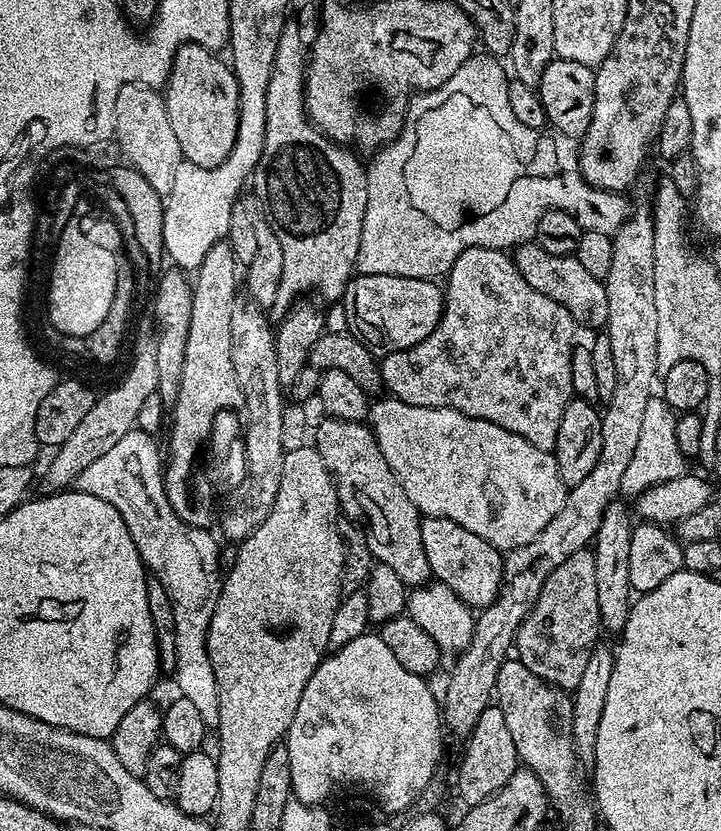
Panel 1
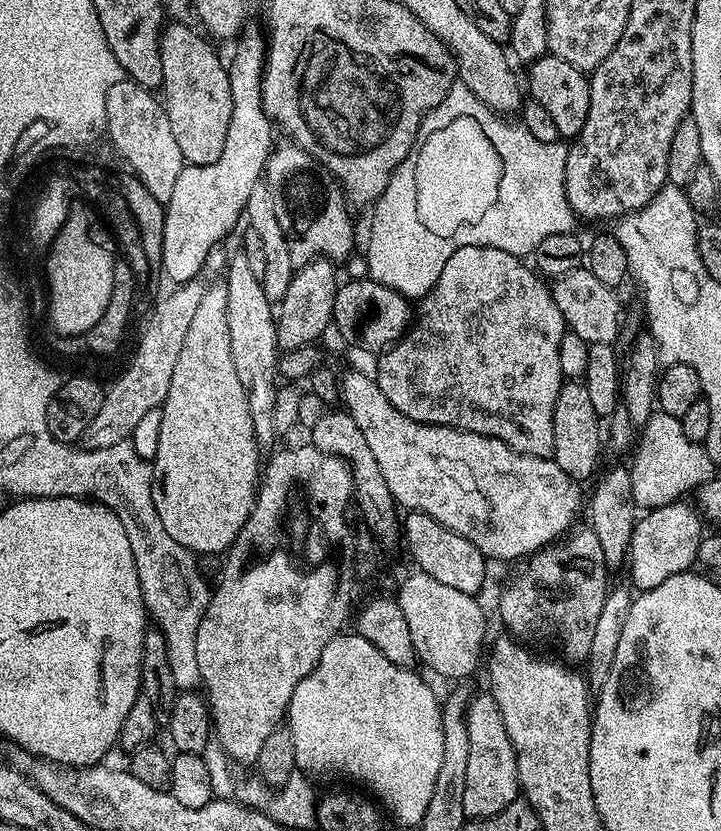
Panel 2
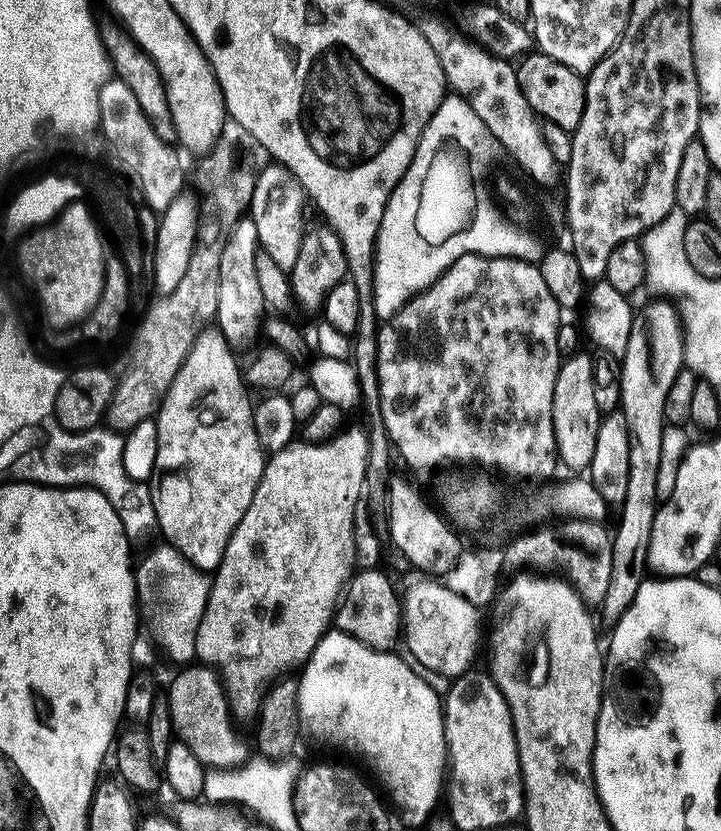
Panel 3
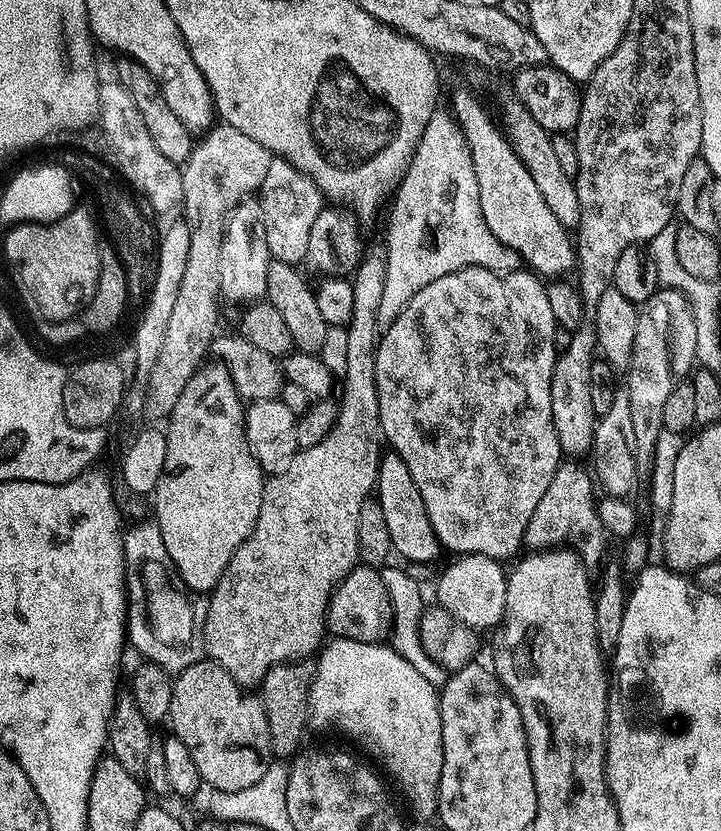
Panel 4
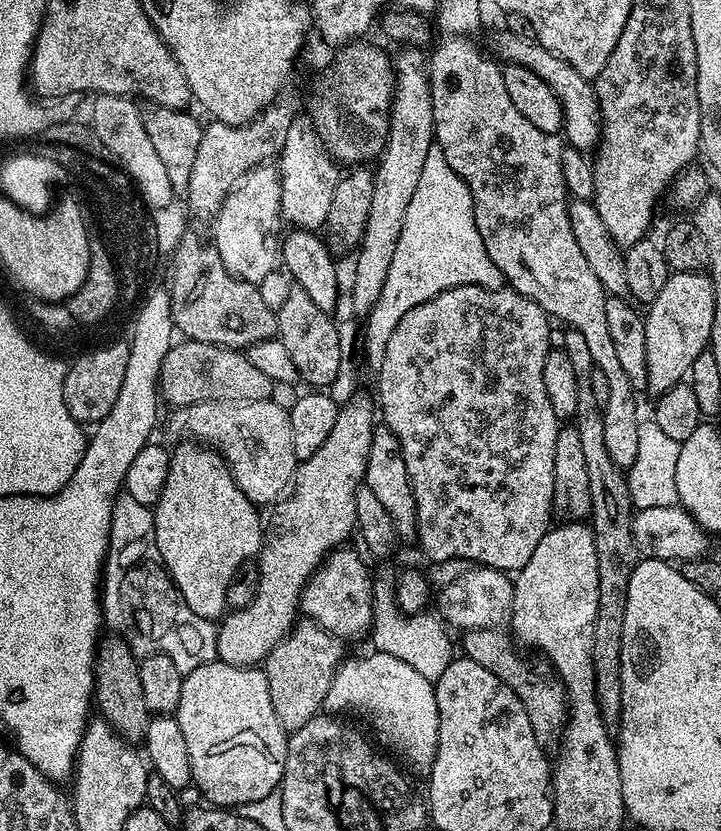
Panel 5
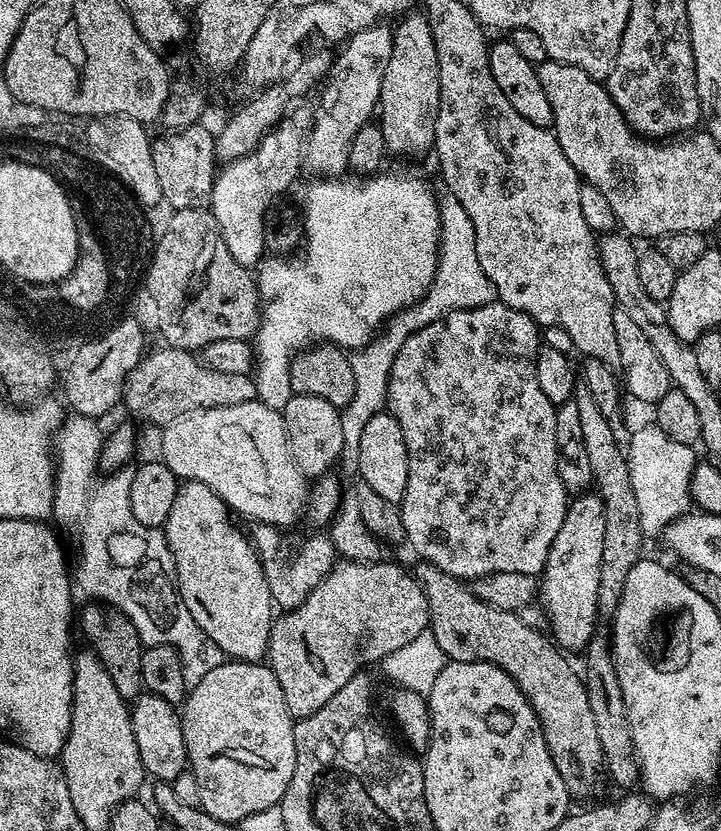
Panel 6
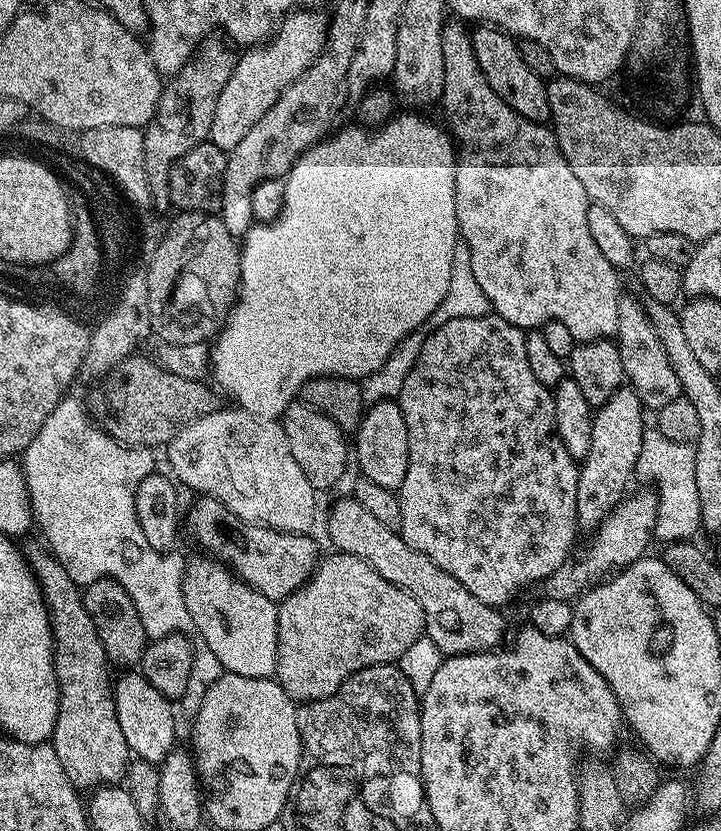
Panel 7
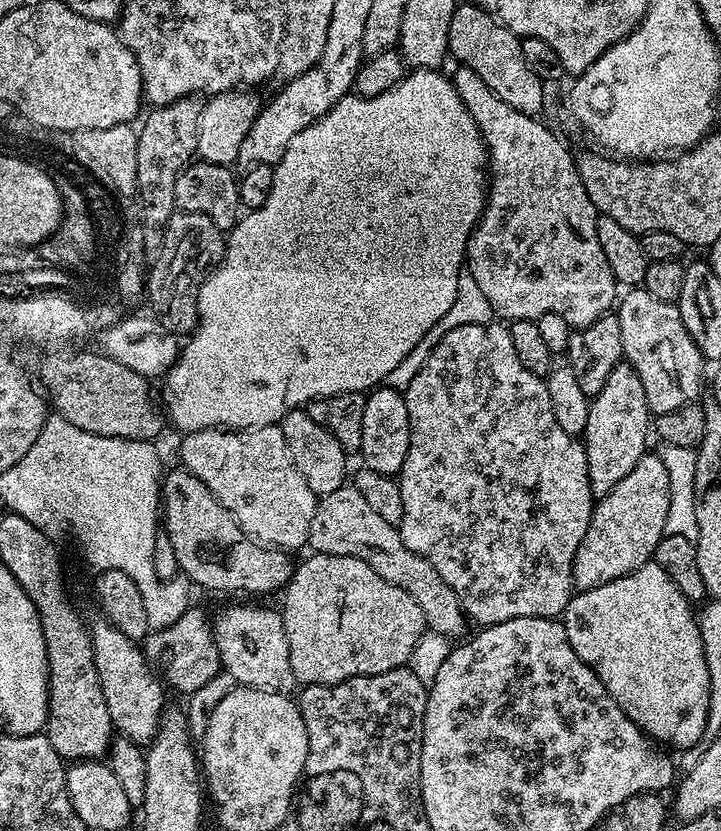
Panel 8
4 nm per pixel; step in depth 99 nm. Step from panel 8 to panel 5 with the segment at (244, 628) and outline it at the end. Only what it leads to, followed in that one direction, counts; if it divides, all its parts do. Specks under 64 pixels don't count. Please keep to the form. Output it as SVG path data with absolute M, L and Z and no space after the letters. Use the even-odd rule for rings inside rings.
M184 442L171 453L166 474L166 486L160 500L154 505L154 538L161 562L169 578L180 592L183 604L190 612L204 620L219 621L225 615L228 604L228 587L236 571L247 560L255 561L260 555L262 520L257 505L251 504L234 482L232 471L224 463L223 456L214 448L199 442Z

